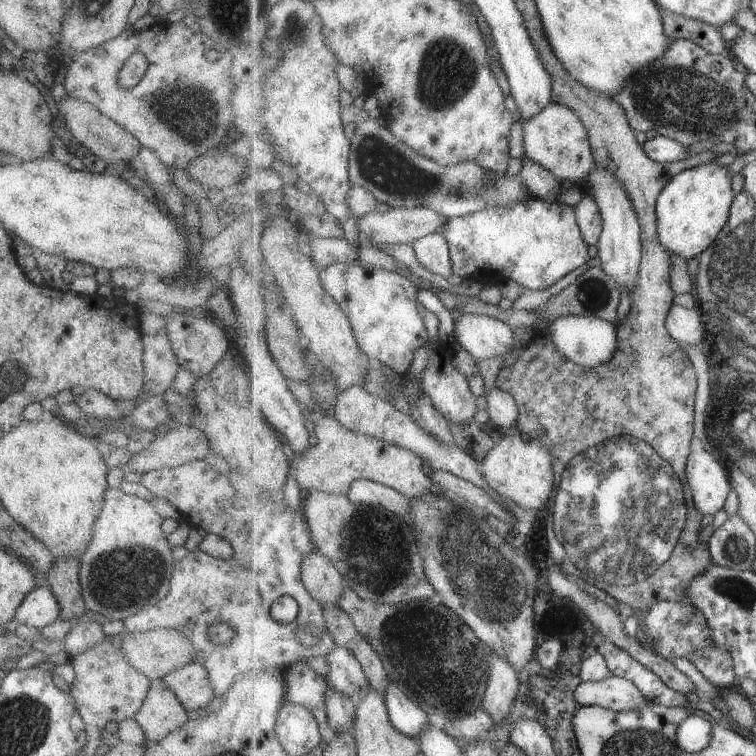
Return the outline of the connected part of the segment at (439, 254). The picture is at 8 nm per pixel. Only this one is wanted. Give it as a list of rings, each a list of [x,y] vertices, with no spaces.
[[[431,233],[412,245],[418,262],[431,274],[447,279],[453,276],[450,244],[443,233]]]

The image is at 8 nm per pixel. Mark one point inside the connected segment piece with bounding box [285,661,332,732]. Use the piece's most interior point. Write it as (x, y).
(306, 688)

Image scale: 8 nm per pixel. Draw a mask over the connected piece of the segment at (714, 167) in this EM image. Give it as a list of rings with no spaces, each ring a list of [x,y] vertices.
[[[716,160],[689,167],[672,178],[661,192],[656,206],[659,240],[670,254],[683,256],[688,261],[699,257],[717,239],[729,222],[736,194],[731,190],[728,166]]]

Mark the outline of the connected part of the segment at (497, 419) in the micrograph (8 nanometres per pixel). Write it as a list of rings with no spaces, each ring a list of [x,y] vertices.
[[[499,386],[491,388],[486,395],[489,418],[501,429],[515,429],[519,424],[520,408],[515,397],[501,390]]]

